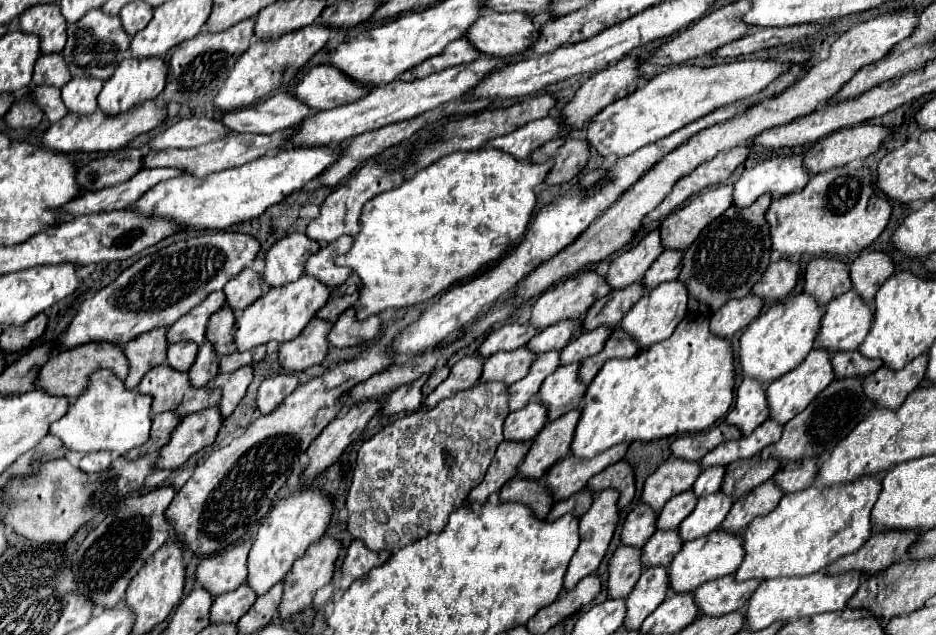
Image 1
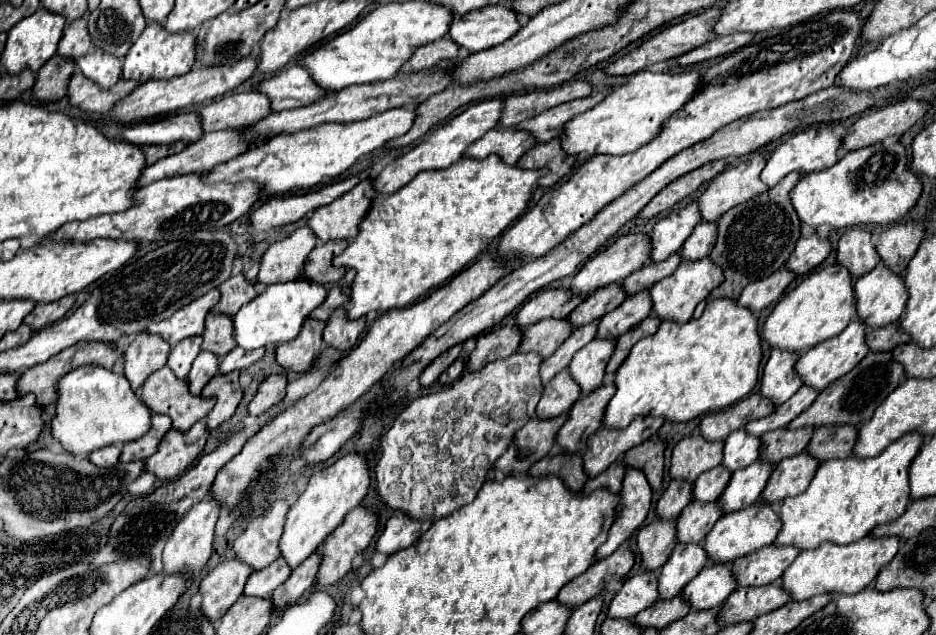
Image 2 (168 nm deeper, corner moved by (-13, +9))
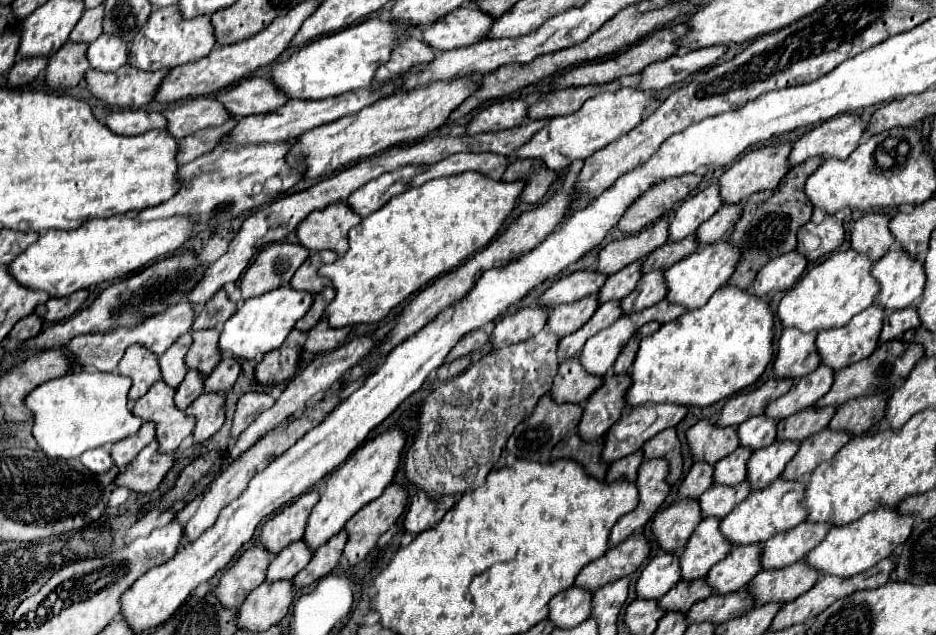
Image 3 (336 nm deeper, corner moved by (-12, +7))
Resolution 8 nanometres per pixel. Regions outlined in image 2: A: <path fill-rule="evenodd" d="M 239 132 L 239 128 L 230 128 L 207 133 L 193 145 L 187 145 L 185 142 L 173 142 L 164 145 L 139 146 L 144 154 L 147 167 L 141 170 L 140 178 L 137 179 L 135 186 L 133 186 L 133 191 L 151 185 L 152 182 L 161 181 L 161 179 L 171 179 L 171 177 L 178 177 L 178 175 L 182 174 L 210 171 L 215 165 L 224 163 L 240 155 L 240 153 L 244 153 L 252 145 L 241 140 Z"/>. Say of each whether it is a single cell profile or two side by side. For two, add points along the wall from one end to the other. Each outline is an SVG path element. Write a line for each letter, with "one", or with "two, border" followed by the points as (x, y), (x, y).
A: two, border (187, 147), (178, 152), (163, 156), (147, 166)

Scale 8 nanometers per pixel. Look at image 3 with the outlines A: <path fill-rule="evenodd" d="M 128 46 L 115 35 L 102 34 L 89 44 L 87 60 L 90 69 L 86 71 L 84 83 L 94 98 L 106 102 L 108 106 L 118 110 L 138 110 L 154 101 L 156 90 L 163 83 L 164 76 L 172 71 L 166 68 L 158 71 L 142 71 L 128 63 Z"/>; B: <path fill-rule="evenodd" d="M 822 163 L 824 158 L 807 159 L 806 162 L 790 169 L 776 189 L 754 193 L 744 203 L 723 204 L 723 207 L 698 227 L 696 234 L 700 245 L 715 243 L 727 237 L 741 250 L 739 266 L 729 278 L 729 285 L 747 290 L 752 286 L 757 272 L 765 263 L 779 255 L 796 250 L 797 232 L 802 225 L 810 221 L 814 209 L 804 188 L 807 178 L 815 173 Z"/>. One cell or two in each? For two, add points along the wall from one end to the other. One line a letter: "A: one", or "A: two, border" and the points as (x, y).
A: two, border (127, 62), (113, 71), (90, 68)
B: two, border (743, 203), (740, 217), (727, 237)

